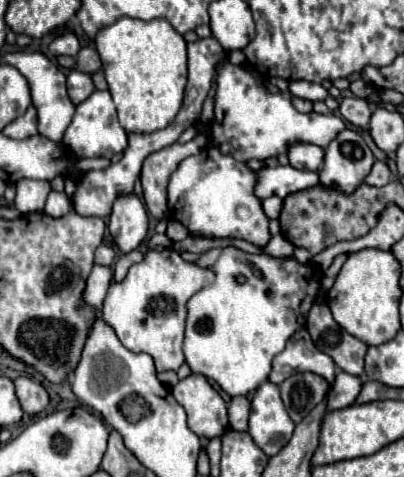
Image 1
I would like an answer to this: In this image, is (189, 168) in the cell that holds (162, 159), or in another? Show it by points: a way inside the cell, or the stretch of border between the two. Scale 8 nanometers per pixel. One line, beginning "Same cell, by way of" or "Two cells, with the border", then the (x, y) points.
Two cells, with the border (169, 218), (167, 188), (171, 174), (185, 158), (199, 154), (208, 144)

